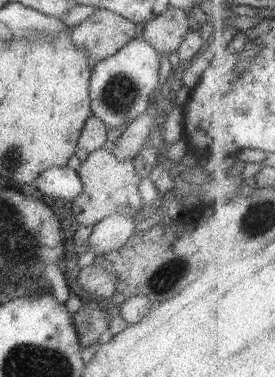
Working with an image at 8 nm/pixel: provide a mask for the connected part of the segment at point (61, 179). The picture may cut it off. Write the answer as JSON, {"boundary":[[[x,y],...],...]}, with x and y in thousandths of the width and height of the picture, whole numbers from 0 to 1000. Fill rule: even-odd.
{"boundary":[[[182,443],[145,454],[120,491],[160,520],[255,536],[291,515],[298,491],[280,456],[255,443]]]}

